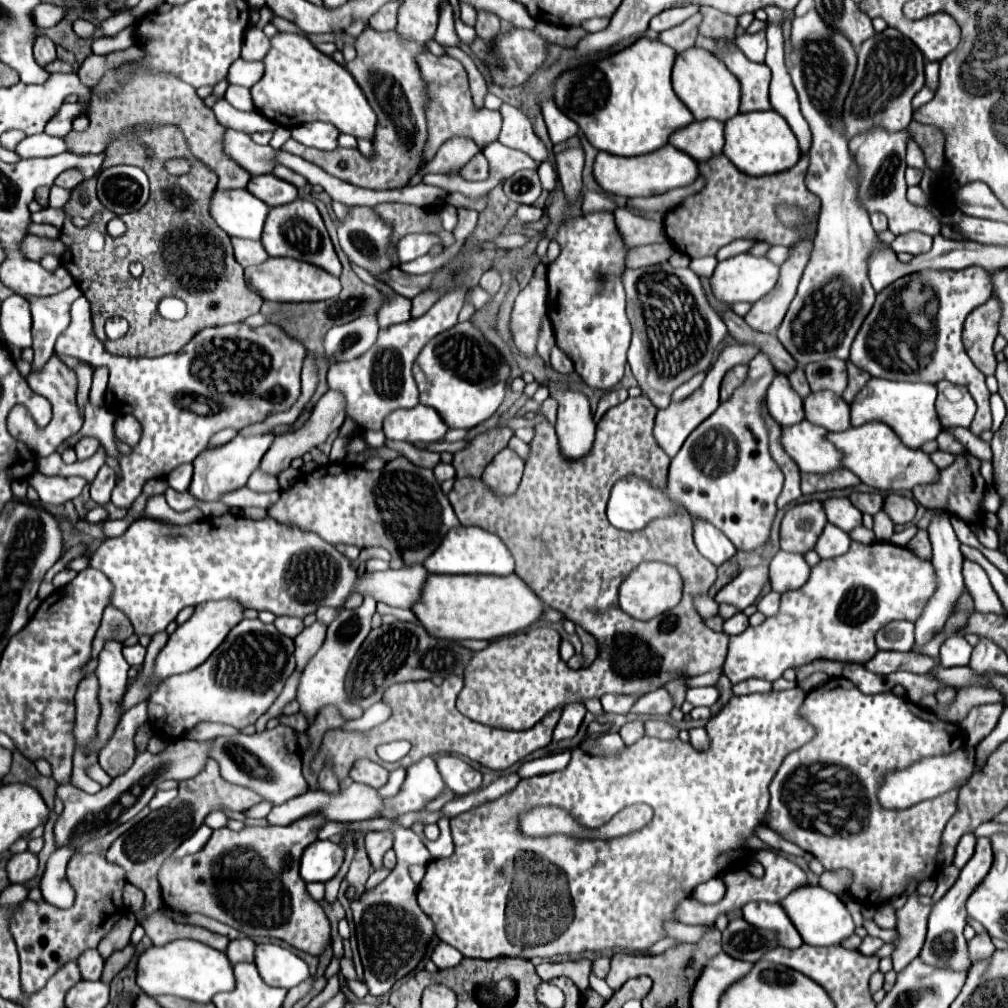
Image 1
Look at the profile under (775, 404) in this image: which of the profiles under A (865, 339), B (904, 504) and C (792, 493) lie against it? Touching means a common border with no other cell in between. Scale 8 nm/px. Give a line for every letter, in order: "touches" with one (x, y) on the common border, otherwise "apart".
A: apart
B: apart
C: touches (771, 416)

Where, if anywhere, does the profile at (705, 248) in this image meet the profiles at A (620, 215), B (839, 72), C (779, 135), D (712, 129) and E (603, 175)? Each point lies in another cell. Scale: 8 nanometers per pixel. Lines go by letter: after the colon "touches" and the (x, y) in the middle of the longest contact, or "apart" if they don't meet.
A: touches (665, 231)
B: touches (809, 189)
C: touches (759, 175)
D: touches (710, 157)
E: touches (697, 169)

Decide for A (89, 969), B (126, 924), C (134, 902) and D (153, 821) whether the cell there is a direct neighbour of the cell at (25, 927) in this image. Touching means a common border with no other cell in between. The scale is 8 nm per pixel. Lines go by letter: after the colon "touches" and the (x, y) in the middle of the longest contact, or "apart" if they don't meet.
A: touches (84, 951)
B: touches (111, 929)
C: touches (123, 899)
D: touches (120, 866)

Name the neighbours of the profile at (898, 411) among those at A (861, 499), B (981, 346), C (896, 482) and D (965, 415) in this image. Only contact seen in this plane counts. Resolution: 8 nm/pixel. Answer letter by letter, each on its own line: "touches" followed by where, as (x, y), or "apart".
A: apart
B: apart
C: touches (891, 429)
D: touches (935, 408)

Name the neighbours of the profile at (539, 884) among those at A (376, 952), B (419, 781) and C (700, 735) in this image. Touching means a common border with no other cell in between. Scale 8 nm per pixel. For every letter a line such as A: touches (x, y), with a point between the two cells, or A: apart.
A: touches (425, 913)
B: apart
C: touches (708, 740)

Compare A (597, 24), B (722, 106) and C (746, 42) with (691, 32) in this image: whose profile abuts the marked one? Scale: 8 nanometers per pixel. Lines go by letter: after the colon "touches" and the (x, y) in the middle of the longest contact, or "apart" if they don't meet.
A: apart
B: touches (686, 49)
C: apart

